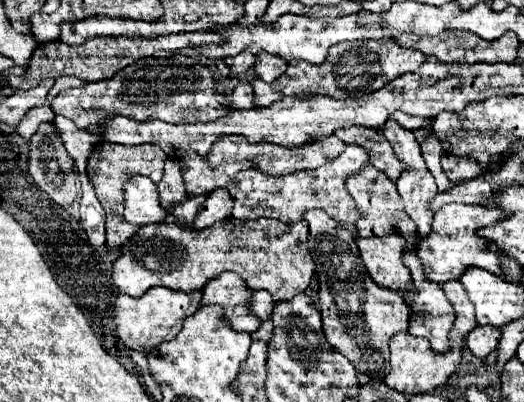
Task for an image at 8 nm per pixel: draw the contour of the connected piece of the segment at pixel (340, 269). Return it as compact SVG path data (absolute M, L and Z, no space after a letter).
M310 209L304 213L304 221L310 225L308 247L320 279L322 327L326 339L344 357L348 357L360 373L384 379L390 369L388 343L396 333L408 331L408 305L404 305L404 301L388 301L388 289L380 289L374 281L370 281L368 271L360 261L352 231L344 229L320 209Z

